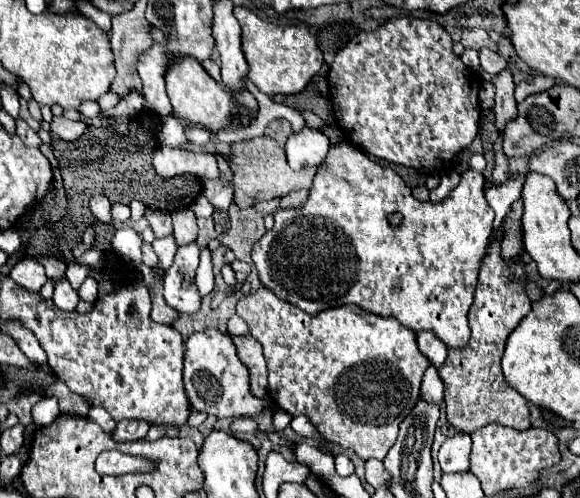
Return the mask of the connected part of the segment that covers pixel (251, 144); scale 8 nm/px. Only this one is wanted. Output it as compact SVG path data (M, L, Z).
M267 136L245 140L245 142L235 142L231 144L233 156L231 156L231 170L235 174L235 204L239 208L249 208L251 204L257 202L269 202L273 198L283 198L295 190L309 190L313 176L317 174L317 168L311 170L291 170L287 166L287 154L285 150Z

